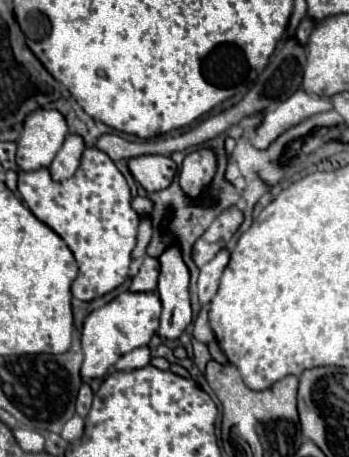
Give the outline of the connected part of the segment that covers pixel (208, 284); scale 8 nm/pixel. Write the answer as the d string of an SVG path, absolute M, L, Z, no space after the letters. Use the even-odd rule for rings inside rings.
M220 250L206 266L200 268L200 276L198 276L198 298L202 304L210 302L212 296L216 294L218 290L218 282L220 282L220 276L224 272L228 264L228 250Z

